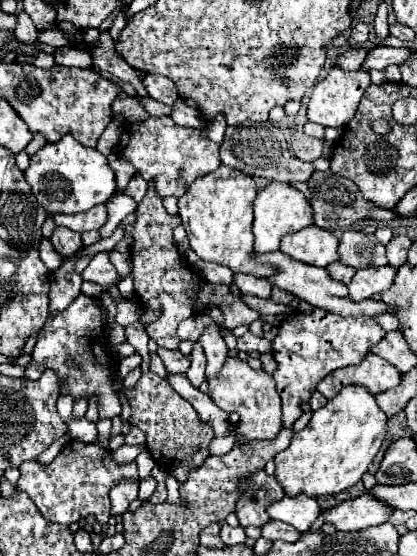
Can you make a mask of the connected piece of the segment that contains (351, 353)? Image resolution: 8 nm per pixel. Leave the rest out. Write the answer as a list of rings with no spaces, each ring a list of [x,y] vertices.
[[[315,308],[311,314],[287,316],[273,340],[273,358],[277,362],[273,380],[277,382],[277,392],[283,402],[283,426],[291,428],[303,414],[301,404],[311,398],[317,382],[337,368],[361,362],[369,348],[383,336],[383,328],[365,316],[339,316],[323,308]]]

